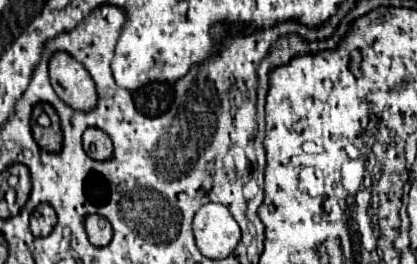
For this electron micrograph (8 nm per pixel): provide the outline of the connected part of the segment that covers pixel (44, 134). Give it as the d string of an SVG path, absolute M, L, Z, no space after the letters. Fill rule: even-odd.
M48 103L42 107L42 111L48 113L48 117L50 117L52 123L50 123L50 127L42 127L42 125L38 125L38 123L34 121L34 123L32 123L32 135L34 135L34 141L40 145L40 149L50 151L50 153L58 153L60 147L62 147L60 119L58 119L54 107L48 105Z

